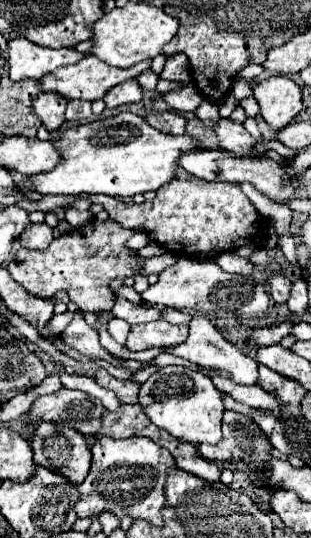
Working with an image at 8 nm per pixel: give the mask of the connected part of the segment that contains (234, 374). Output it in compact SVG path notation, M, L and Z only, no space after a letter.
M195 314L191 324L189 324L189 336L183 344L177 344L177 346L169 346L169 348L163 348L163 352L167 354L173 354L173 356L179 356L179 358L185 358L197 366L203 366L203 368L213 368L213 370L225 370L229 372L229 378L235 382L235 384L245 384L245 386L251 386L251 384L257 384L257 368L259 368L259 362L249 358L239 346L235 346L233 342L225 340L217 328L213 326L213 322L207 318L207 316L199 316Z

